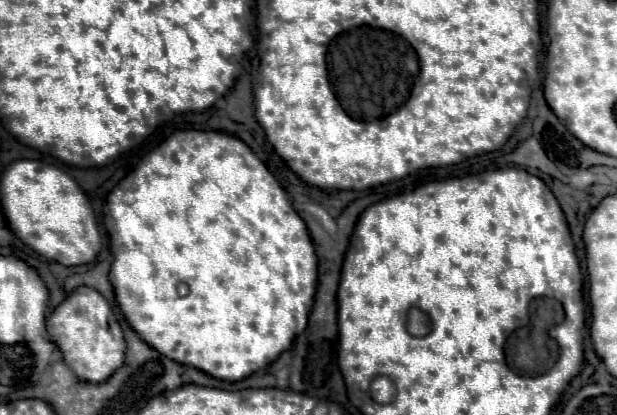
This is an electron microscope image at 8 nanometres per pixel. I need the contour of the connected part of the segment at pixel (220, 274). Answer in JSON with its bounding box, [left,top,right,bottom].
[104,130,318,382]

